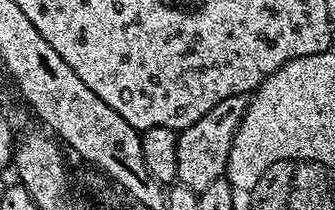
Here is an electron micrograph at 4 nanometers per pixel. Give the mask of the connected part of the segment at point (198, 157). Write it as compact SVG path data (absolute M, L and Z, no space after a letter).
M232 95L216 103L208 115L200 115L196 123L178 133L176 143L177 184L188 187L193 193L200 194L204 187L216 183L216 179L225 177L228 155L232 151L232 139L246 114L247 98L243 95Z

